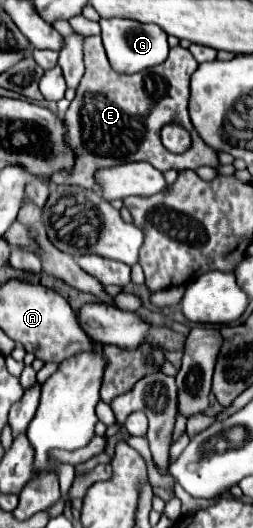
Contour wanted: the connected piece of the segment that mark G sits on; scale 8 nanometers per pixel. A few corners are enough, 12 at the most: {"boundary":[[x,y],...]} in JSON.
{"boundary":[[100,19],[116,73],[132,75],[168,57],[158,25]]}

